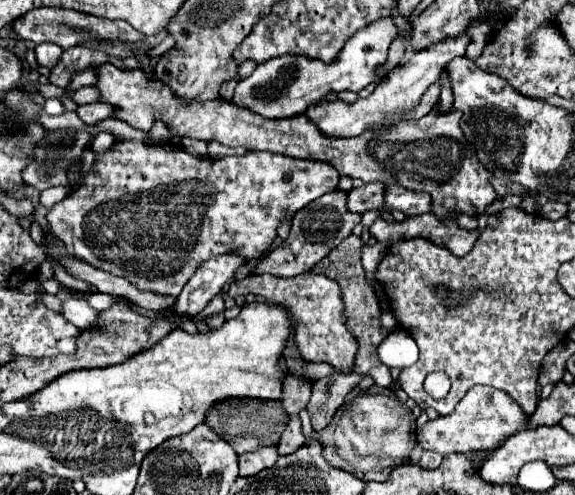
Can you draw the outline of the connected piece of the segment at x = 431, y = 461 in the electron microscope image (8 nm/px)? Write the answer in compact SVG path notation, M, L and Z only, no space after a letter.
M425 451L423 457L421 457L421 461L417 461L417 465L419 465L421 469L437 469L437 467L441 465L441 461L443 461L443 457Z

